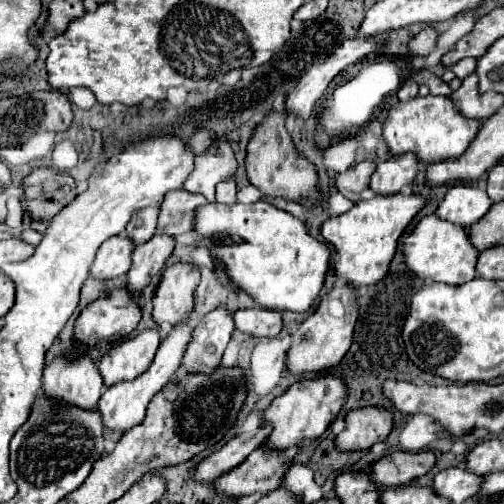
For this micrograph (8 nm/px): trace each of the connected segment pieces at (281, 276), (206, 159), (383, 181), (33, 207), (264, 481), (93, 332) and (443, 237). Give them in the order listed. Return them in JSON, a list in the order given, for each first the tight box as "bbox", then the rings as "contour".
[{"bbox":[197,202,329,312],"contour":[[[267,202],[205,204],[197,210],[197,246],[209,250],[215,264],[223,264],[229,280],[257,306],[269,310],[307,312],[315,302],[329,268],[329,248],[307,234],[305,224]]]},{"bbox":[183,140,237,202],"contour":[[[217,140],[205,154],[195,156],[195,170],[189,174],[183,188],[203,194],[209,202],[215,202],[215,186],[235,174],[235,170],[237,162],[229,142]]]},{"bbox":[369,154,417,196],"contour":[[[401,154],[387,162],[377,164],[377,170],[371,176],[369,188],[373,194],[391,196],[397,194],[403,186],[411,184],[417,176],[417,158],[415,154]]]},{"bbox":[23,168,75,222],"contour":[[[35,168],[23,178],[23,208],[31,220],[49,222],[55,218],[75,196],[75,182],[67,174],[59,174],[51,168]]]},{"bbox":[215,448,287,498],"contour":[[[257,448],[239,466],[235,466],[233,470],[229,470],[227,474],[223,474],[221,478],[215,480],[215,492],[221,494],[221,496],[227,496],[227,498],[251,496],[255,492],[267,494],[281,484],[281,478],[285,474],[285,470],[287,470],[287,462],[281,458],[281,452],[267,452],[267,450]]]},{"bbox":[75,288,141,346],"contour":[[[123,288],[111,290],[109,296],[97,298],[87,308],[83,308],[79,318],[75,320],[75,342],[87,346],[99,346],[101,342],[119,342],[121,338],[125,338],[135,330],[139,320],[141,320],[141,310],[135,304],[135,296],[131,296]]]},{"bbox":[403,216,477,286],"contour":[[[425,216],[417,222],[417,226],[411,230],[409,236],[403,240],[403,256],[405,266],[421,280],[425,282],[443,282],[451,286],[465,284],[475,278],[475,262],[477,262],[477,250],[469,244],[469,238],[465,234],[465,228],[443,222],[437,216]]]}]

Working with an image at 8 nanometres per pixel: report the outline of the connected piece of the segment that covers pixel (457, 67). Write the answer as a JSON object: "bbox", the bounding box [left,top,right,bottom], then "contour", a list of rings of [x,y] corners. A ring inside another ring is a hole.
{"bbox":[451,57,477,80],"contour":[[[469,57],[464,58],[451,66],[452,71],[455,73],[456,77],[463,80],[465,77],[467,77],[469,74],[474,72],[476,68],[477,59]]]}

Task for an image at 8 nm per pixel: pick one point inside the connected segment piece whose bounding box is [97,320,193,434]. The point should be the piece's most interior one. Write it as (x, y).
(123, 406)

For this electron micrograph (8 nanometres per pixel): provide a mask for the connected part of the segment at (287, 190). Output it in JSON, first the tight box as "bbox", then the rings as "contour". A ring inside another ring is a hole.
{"bbox":[245,108,321,206],"contour":[[[285,108],[269,110],[263,122],[255,126],[247,144],[247,158],[245,158],[247,176],[249,182],[263,192],[265,198],[275,196],[275,198],[285,198],[289,202],[301,202],[305,206],[315,206],[321,200],[317,188],[317,172],[313,164],[309,164],[303,156],[295,152],[291,136],[285,128],[287,116],[289,114],[285,114]]]}

